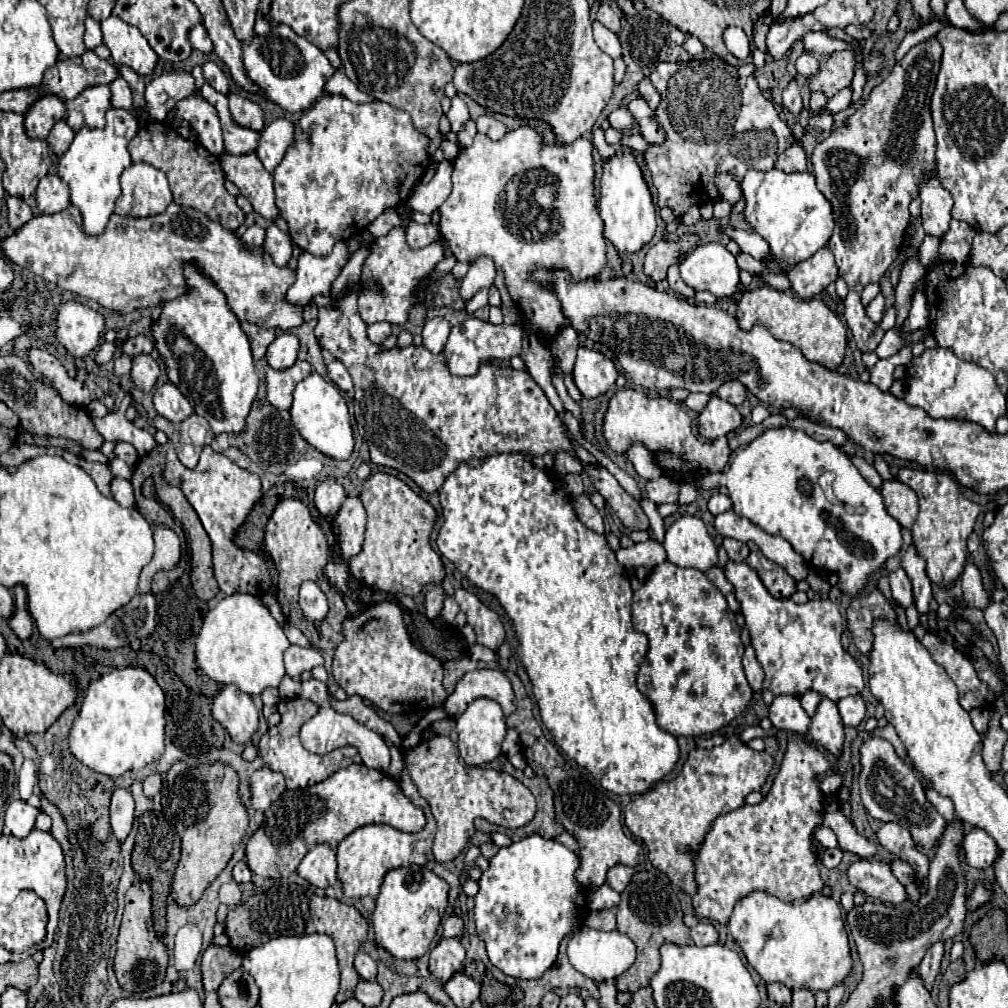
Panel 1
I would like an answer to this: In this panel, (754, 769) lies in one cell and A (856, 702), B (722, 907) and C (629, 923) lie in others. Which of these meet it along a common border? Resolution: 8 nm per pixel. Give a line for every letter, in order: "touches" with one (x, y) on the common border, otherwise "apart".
A: apart
B: touches (703, 841)
C: touches (669, 880)

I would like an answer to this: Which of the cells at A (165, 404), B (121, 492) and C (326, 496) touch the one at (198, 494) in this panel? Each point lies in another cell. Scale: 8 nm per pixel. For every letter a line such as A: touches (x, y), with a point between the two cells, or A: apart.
A: apart
B: apart
C: apart

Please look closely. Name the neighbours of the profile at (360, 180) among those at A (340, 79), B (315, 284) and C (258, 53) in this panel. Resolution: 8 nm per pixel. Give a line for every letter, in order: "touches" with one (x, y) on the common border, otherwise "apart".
A: touches (349, 99)
B: touches (321, 255)
C: touches (313, 103)

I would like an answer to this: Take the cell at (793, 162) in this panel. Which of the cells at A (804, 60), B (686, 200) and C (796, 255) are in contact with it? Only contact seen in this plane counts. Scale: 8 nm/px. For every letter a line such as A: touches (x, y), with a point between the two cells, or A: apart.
A: apart
B: touches (782, 151)
C: touches (789, 172)

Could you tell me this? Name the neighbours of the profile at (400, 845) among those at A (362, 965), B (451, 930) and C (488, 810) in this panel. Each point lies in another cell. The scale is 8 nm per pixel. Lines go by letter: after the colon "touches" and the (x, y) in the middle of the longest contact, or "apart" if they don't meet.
A: apart
B: apart
C: touches (429, 808)

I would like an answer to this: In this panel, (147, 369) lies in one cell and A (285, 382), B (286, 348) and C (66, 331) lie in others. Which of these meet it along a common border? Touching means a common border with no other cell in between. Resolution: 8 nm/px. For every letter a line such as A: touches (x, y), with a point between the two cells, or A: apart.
A: apart
B: apart
C: apart

